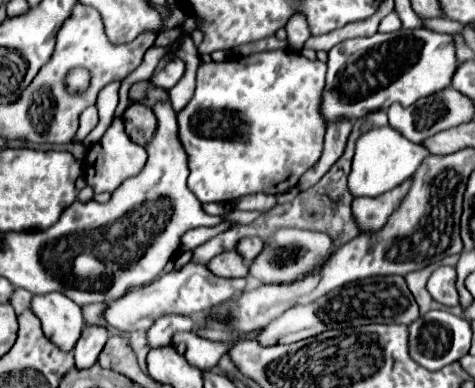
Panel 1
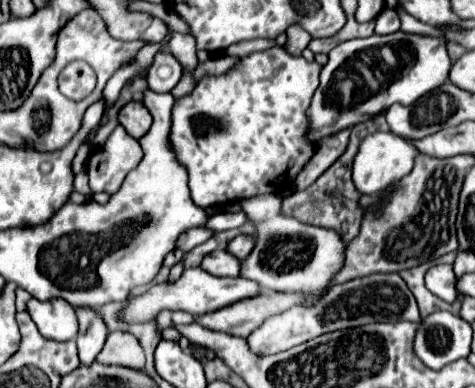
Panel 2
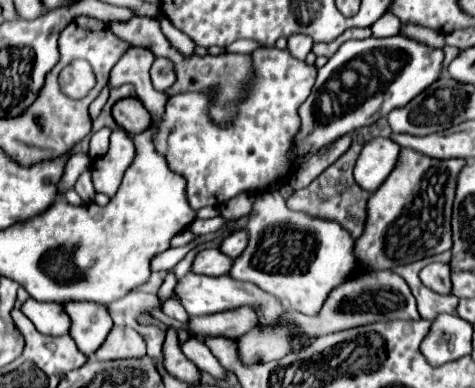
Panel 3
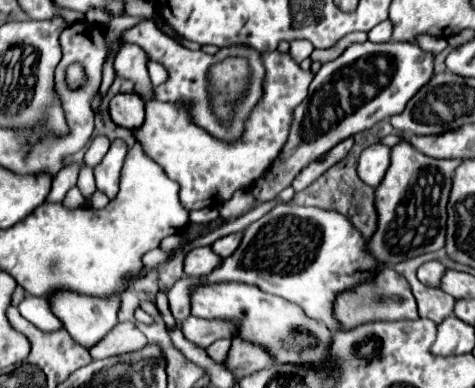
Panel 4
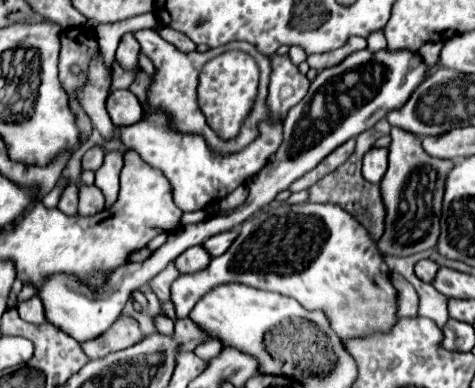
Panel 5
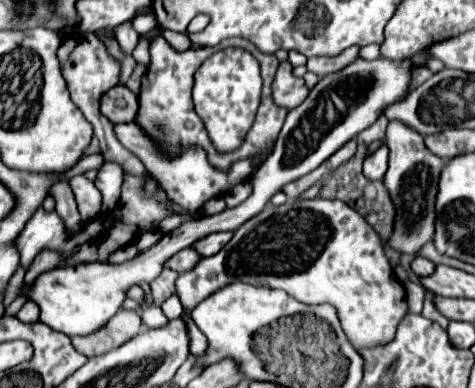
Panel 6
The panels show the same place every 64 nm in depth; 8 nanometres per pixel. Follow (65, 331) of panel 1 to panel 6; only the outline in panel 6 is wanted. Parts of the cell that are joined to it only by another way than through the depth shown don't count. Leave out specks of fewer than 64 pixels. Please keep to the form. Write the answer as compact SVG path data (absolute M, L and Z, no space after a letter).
M26 302L18 312L18 318L24 322L38 322L38 316L40 316L40 310L32 302Z

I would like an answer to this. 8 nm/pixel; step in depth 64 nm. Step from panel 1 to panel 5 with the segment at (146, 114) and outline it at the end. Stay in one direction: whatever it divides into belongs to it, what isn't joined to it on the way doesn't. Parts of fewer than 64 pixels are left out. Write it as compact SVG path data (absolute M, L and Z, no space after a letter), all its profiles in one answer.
M114 90L108 94L106 110L116 126L130 126L142 120L144 108L130 90Z

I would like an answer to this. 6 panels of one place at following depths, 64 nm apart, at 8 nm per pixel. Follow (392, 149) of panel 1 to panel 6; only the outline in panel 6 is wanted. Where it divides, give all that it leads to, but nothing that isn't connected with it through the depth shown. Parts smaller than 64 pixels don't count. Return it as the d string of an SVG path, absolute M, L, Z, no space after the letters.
M380 146L374 154L364 158L364 176L368 180L382 180L388 168L388 146Z

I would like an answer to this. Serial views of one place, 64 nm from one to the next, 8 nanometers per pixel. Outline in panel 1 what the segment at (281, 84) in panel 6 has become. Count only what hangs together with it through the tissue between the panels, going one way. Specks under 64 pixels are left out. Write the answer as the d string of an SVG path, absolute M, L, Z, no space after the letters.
M270 50L250 56L236 56L226 62L200 64L196 92L176 114L180 144L188 156L188 188L202 202L230 204L248 194L280 194L294 188L300 176L312 168L322 154L326 132L320 116L320 94L324 90L326 64L308 60L300 52Z

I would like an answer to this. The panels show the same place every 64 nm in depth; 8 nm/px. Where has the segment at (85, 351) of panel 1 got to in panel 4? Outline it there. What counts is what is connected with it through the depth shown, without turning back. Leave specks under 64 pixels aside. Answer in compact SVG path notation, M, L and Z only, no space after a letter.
M56 290L52 294L48 294L48 302L52 312L56 312L56 318L60 318L60 322L64 324L64 330L84 348L94 346L98 340L102 340L106 336L106 332L116 326L118 322L118 310L120 310L120 294L116 296L108 296L108 298L94 298L94 296L84 296L84 294L76 294L72 290Z

